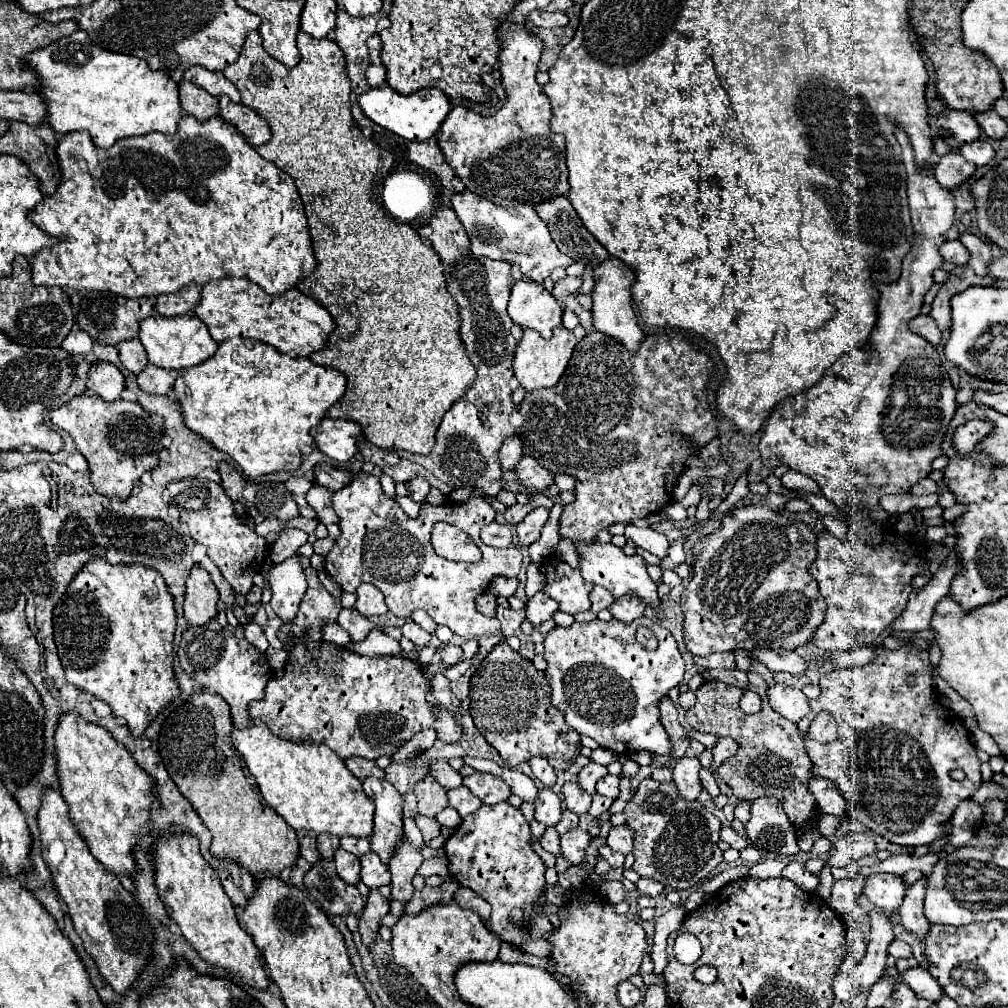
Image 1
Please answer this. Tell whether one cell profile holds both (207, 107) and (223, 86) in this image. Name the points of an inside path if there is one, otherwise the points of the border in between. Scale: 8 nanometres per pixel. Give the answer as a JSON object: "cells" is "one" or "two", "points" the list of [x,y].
{"cells":"two","points":[[183,78],[218,98]]}

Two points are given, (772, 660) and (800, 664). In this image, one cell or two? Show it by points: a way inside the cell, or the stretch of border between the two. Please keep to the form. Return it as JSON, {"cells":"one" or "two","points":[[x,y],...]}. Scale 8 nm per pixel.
{"cells":"one","points":[[786,664]]}

